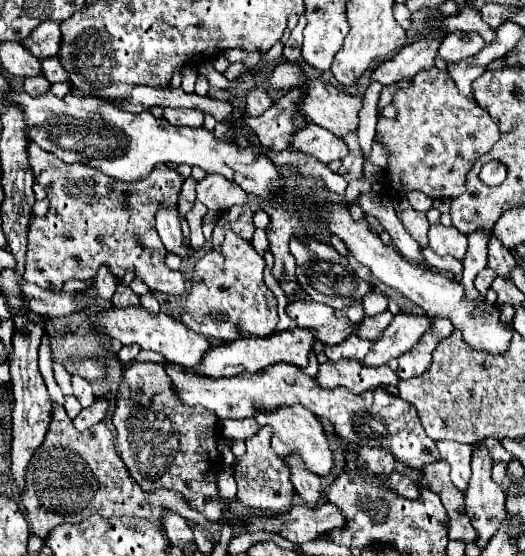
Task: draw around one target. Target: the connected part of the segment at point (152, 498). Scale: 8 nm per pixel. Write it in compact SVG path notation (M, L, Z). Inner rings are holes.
M52 400L52 420L48 424L46 438L30 468L26 470L26 492L22 494L22 504L26 508L26 516L30 520L32 532L46 540L52 528L64 522L82 522L92 514L100 514L102 518L114 516L138 516L148 520L158 520L162 516L162 508L170 508L190 520L192 524L202 524L208 530L220 530L222 520L208 522L202 514L194 512L178 492L154 490L146 492L138 488L136 480L128 474L122 458L116 454L114 436L104 422L94 424L86 432L74 428L72 420L66 416L66 410Z

